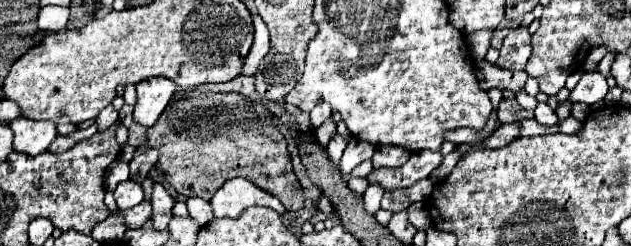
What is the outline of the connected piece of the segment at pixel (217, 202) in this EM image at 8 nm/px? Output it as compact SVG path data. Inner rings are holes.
M244 177L226 181L224 187L220 187L216 191L216 195L212 197L210 203L214 207L216 217L238 219L242 215L242 211L246 211L248 207L254 207L254 205L270 207L270 209L278 211L280 215L286 213L286 207L274 195L262 191L260 187L256 187L252 181L248 181Z

